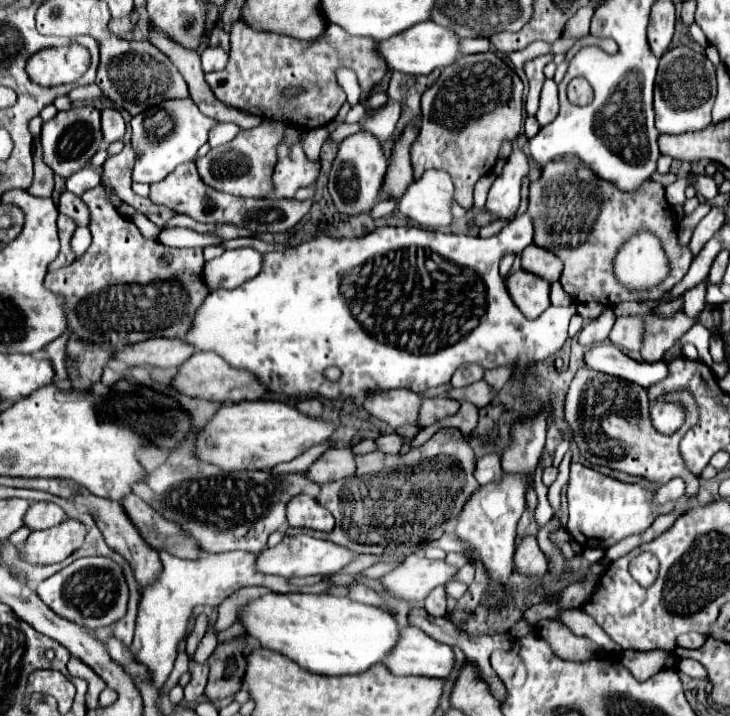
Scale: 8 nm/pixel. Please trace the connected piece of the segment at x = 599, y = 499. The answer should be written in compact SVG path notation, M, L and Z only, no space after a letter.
M570 463L570 481L568 481L568 533L574 537L574 541L584 549L610 549L614 543L622 541L628 535L646 531L652 521L658 515L670 513L674 509L674 503L666 503L658 507L658 511L652 511L650 499L654 491L642 489L638 485L622 483L612 477L606 477L590 467L584 467L582 463Z

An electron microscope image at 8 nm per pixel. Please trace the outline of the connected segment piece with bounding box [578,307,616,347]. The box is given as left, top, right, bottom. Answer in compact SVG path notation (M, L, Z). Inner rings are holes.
M606 307L604 313L598 319L594 319L594 321L590 321L590 323L584 325L584 329L578 335L578 343L584 345L584 347L588 347L588 345L594 345L594 343L606 341L608 333L610 333L610 329L614 325L614 319L616 317L614 317L612 309Z

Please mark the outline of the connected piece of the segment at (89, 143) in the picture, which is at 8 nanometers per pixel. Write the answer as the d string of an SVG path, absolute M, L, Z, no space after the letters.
M74 107L70 111L58 111L58 115L42 125L42 157L44 163L60 177L70 177L80 171L102 143L100 111L94 107Z

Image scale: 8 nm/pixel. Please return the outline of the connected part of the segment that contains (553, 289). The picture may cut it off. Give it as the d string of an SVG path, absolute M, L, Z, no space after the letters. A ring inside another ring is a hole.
M558 281L550 285L550 303L552 303L552 305L562 305L562 307L572 305L572 299L568 299L568 295L564 293L564 289L560 287Z

